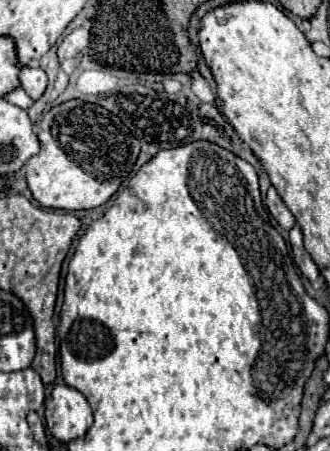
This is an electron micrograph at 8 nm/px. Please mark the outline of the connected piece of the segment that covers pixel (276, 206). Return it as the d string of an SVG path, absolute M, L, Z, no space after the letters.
M269 187L267 191L267 197L265 197L265 205L269 209L269 213L277 219L277 223L283 227L283 229L291 229L295 225L295 217L291 215L291 211L285 207L285 203L281 201L281 197L277 195L277 191L273 187Z

